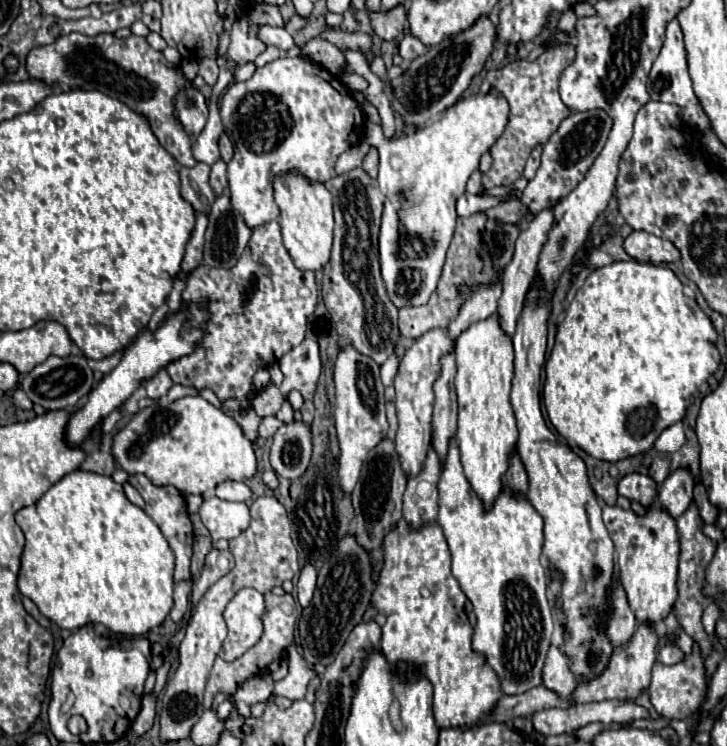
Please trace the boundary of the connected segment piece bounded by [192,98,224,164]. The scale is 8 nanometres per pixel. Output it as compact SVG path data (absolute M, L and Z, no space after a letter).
M210 98L210 116L208 122L204 126L204 130L200 132L200 136L196 138L194 146L192 146L192 154L198 162L204 164L214 164L216 160L220 160L220 152L218 152L218 138L224 132L220 114L218 114L218 100L212 102Z

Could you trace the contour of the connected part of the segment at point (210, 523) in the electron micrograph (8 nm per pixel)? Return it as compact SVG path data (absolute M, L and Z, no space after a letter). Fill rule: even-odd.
M206 496L198 514L214 540L236 538L250 524L250 512L244 502L228 502L216 496Z

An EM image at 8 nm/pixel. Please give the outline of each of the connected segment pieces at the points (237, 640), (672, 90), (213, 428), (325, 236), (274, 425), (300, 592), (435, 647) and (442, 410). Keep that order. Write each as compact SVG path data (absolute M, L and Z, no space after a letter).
M242 588L226 606L224 618L228 624L228 638L222 644L220 658L224 660L236 660L238 654L244 654L248 648L252 648L260 636L262 636L262 614L264 614L264 596L252 588Z
M674 18L672 22L668 22L666 26L666 36L664 36L664 46L658 54L658 58L654 60L654 66L650 70L650 84L648 84L648 94L652 100L660 100L660 102L670 102L670 104L678 104L684 108L682 112L682 120L690 126L696 126L698 130L706 130L710 128L708 116L704 114L694 90L692 90L692 80L688 74L688 64L686 64L686 48L682 42L682 30L678 20Z
M184 396L172 404L148 406L140 410L124 430L114 436L112 454L120 468L130 474L146 474L156 486L176 486L184 496L188 494L206 494L214 490L224 480L244 482L252 478L258 470L254 444L244 434L242 426L228 416L222 408L212 406L202 396Z
M290 170L274 178L274 200L280 208L280 228L284 236L284 246L288 248L294 264L300 270L320 270L330 260L332 250L332 194L324 184L304 178L300 172Z
M266 416L260 420L260 426L258 426L258 438L256 438L256 446L264 446L266 440L270 436L274 436L274 432L280 428L280 420L276 416Z
M304 564L300 570L300 578L296 584L296 598L300 606L308 606L316 588L316 570L312 564Z
M404 518L400 522L396 522L396 526L384 536L384 564L382 564L382 570L378 574L378 586L376 586L376 592L372 596L372 606L386 616L386 624L382 626L382 642L380 642L382 644L382 652L386 654L386 658L390 662L404 660L404 662L408 662L412 666L420 664L422 666L422 676L426 676L432 682L432 686L434 686L433 714L438 728L452 728L452 726L460 726L460 724L474 724L476 720L486 718L496 708L496 702L504 696L504 692L500 690L500 680L496 678L496 672L488 666L488 662L484 662L482 654L476 654L472 650L472 634L474 634L474 630L472 630L472 626L468 622L468 616L464 612L464 602L466 602L466 596L464 596L464 592L460 590L456 578L450 572L450 550L448 550L448 544L446 544L446 538L444 538L440 526L436 522L430 522L430 524L424 524L424 528L414 530Z
M448 352L444 358L440 358L440 378L434 382L434 416L432 416L432 428L434 428L434 448L440 456L440 460L446 456L448 442L456 434L456 390L454 390L454 376L456 376L456 364L454 354Z

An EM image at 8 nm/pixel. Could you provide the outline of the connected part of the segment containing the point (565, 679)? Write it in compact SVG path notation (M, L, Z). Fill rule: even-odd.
M552 644L548 650L542 682L546 688L558 692L562 698L570 698L576 686L576 676L570 670L570 658L556 644Z

